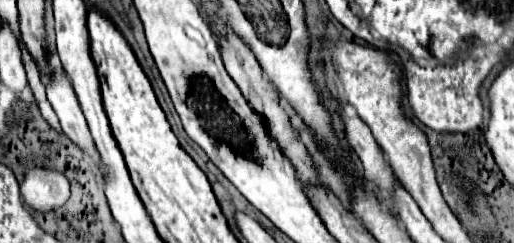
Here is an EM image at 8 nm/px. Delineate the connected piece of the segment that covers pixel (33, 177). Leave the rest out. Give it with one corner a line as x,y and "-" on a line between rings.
27,164
27,176
21,184
21,194
31,210
53,212
69,200
69,182
61,172
51,172
45,168
31,168

